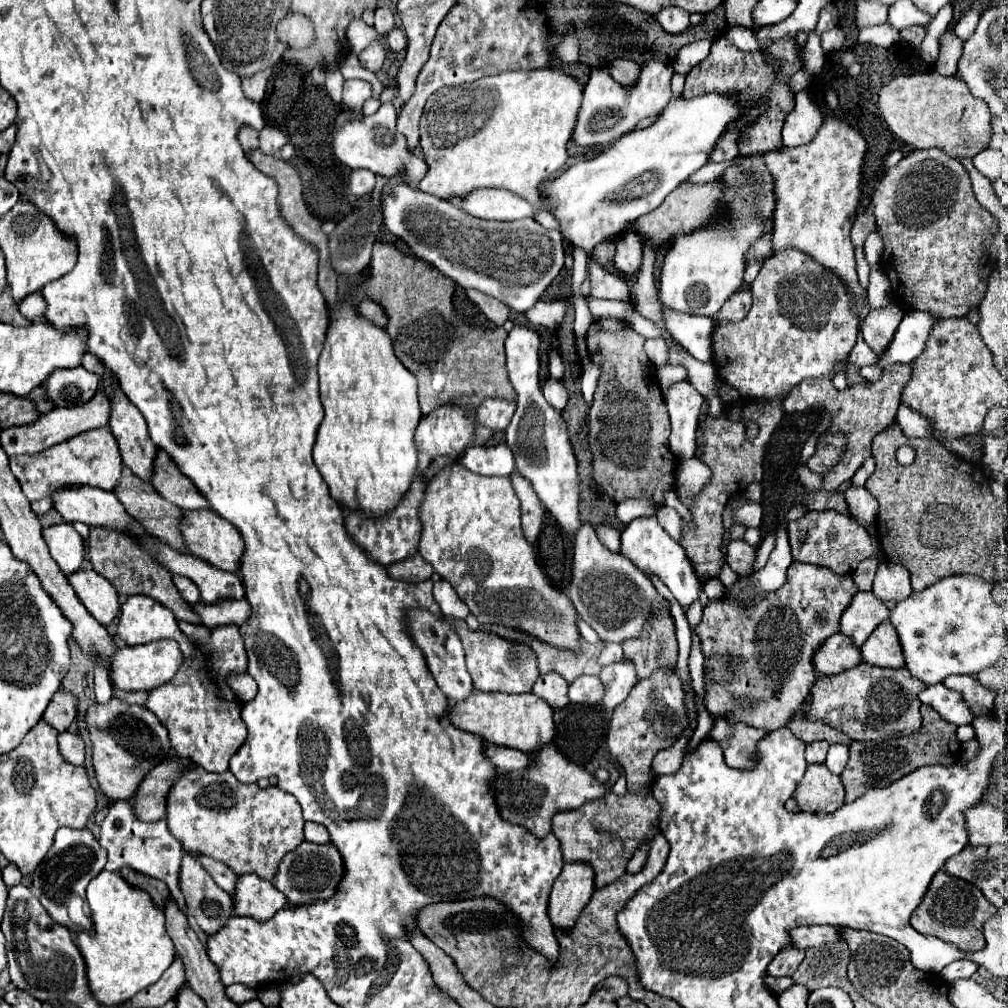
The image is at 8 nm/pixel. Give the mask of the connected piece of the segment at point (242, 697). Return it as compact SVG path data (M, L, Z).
M233 675L229 679L229 685L235 691L235 695L239 697L239 701L243 701L243 703L251 701L257 695L257 683L249 675Z

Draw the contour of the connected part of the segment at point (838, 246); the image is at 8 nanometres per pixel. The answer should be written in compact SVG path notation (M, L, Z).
M827 115L811 143L791 149L775 149L765 153L765 163L773 175L775 203L775 251L795 247L811 255L823 267L835 271L851 289L857 313L863 307L863 289L855 271L853 243L849 239L851 225L857 217L861 197L861 173L867 153L867 141L857 129Z

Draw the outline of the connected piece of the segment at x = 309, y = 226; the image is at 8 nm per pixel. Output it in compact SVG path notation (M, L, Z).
M257 149L257 151L249 151L249 153L247 153L247 159L249 159L261 173L265 173L265 175L269 175L269 177L273 177L273 179L277 181L277 185L279 185L281 217L293 227L295 235L299 235L301 239L305 239L305 241L309 241L311 245L315 245L317 251L319 251L319 255L325 259L325 257L327 257L327 237L321 235L321 229L319 229L319 227L321 227L321 221L315 219L315 217L309 213L307 205L305 205L305 201L303 201L303 185L301 185L299 173L297 173L287 161L283 161L283 159L279 159L279 157L263 155L259 149Z

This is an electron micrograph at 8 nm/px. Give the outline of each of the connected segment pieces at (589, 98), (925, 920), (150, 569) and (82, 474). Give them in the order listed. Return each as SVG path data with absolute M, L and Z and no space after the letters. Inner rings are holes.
M649 61L641 67L639 81L633 89L621 87L607 69L593 69L589 77L589 85L585 87L583 107L579 111L579 121L573 133L573 141L581 147L593 145L607 145L617 141L621 135L629 133L641 119L649 115L659 115L669 99L671 99L671 77L673 77L671 63L663 61Z
M945 871L935 873L929 891L925 893L921 905L911 915L911 925L923 935L935 935L943 941L955 943L963 951L979 951L985 947L983 923L991 919L997 909L985 899L985 895L969 881L951 877Z
M91 527L89 559L91 559L93 569L97 573L101 573L117 589L117 593L121 597L147 595L147 597L159 601L161 605L169 607L177 619L183 619L189 623L199 623L199 617L189 609L189 603L177 593L177 589L171 581L171 573L165 567L161 567L145 549L141 549L141 545L135 539L131 539L129 535L109 531L103 527Z
M97 427L83 433L77 433L71 439L65 439L47 451L37 455L17 455L11 457L11 471L19 479L21 489L27 497L47 497L51 499L55 491L69 487L99 487L103 491L113 491L121 477L121 455L115 437L109 433L109 427Z

